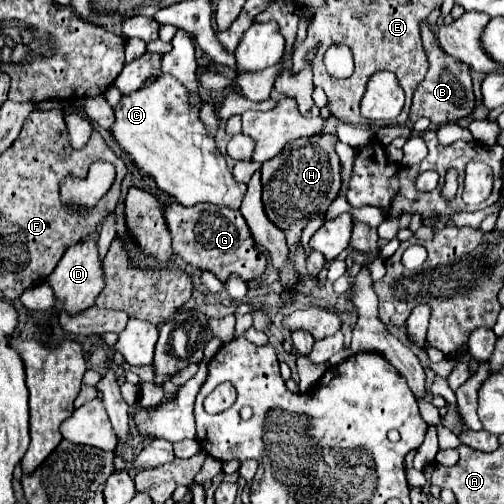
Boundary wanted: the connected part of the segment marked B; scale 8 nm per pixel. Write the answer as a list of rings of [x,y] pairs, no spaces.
[[[422,20],[422,24],[420,24],[420,38],[422,38],[422,46],[426,50],[430,66],[428,66],[426,78],[414,92],[414,100],[412,100],[412,108],[410,108],[410,122],[416,122],[418,118],[424,116],[434,126],[442,126],[442,124],[452,124],[452,122],[456,124],[458,120],[468,118],[476,106],[470,68],[440,50],[434,32],[428,26],[428,20]]]

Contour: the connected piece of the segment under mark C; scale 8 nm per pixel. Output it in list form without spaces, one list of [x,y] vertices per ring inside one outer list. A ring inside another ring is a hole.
[[[160,74],[152,84],[122,96],[122,100],[112,106],[114,124],[110,126],[110,134],[138,168],[140,176],[152,176],[156,186],[174,196],[178,204],[194,206],[212,202],[238,210],[246,194],[246,184],[236,182],[230,174],[224,156],[200,120],[200,106],[202,100],[190,102],[190,92],[180,80],[170,74]]]

